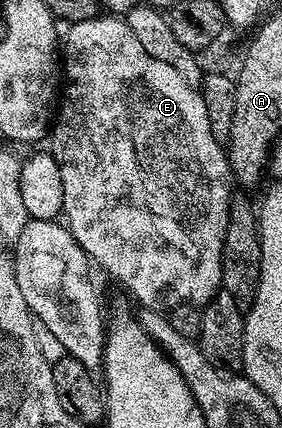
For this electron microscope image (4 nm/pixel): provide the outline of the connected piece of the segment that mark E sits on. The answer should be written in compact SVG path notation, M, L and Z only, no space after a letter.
M98 17L95 19L84 19L78 23L72 24L68 28L69 32L63 35L63 90L59 95L59 106L55 111L55 122L51 127L51 134L47 139L47 147L51 154L55 157L55 161L59 165L59 177L63 177L63 212L64 222L67 224L69 232L75 237L75 241L84 249L85 254L89 256L94 264L97 263L117 282L122 283L139 302L142 308L151 311L168 312L170 307L179 305L180 303L196 303L204 305L217 296L218 291L222 290L221 286L221 258L223 257L223 239L227 233L227 217L229 216L229 197L231 194L231 172L229 169L229 157L226 148L215 141L215 137L211 137L211 125L207 121L207 105L203 105L203 97L198 88L187 85L187 81L183 81L183 77L179 77L179 73L175 73L175 69L171 69L171 65L167 65L167 61L159 61L156 57L151 57L151 53L147 53L147 49L143 49L143 45L139 45L139 41L135 38L135 33L131 33L131 29L125 24L124 18L121 17Z

